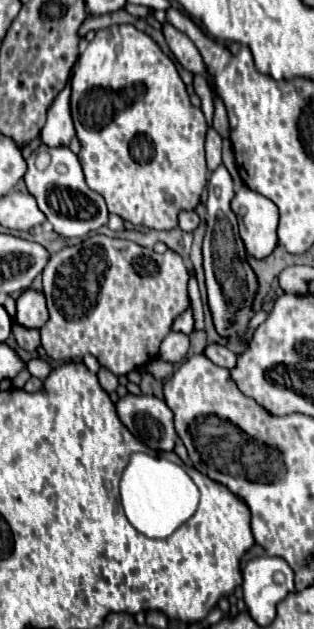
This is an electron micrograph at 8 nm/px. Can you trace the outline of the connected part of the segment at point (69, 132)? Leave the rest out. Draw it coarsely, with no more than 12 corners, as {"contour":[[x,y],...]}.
{"contour":[[67,85],[53,101],[41,139],[49,147],[75,137]]}

